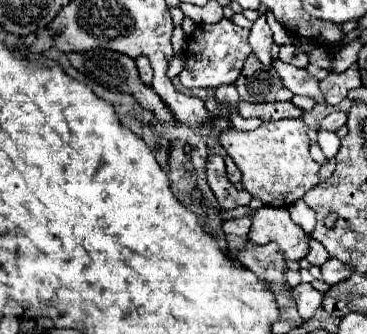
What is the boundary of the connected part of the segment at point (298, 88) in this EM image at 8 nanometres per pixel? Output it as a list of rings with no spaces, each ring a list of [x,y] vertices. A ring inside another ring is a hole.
[[[280,59],[274,61],[274,69],[278,71],[282,83],[294,93],[294,95],[306,95],[316,99],[316,103],[324,103],[324,95],[318,87],[318,79],[312,77],[306,69],[298,69],[294,65],[282,63]]]

